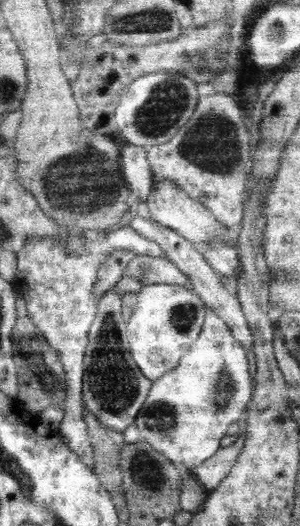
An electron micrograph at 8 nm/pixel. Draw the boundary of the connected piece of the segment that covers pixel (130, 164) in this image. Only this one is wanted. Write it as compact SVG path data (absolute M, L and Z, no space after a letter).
M133 144L120 146L119 159L124 182L130 189L130 202L134 198L146 202L153 184L152 167L146 155L146 148Z

